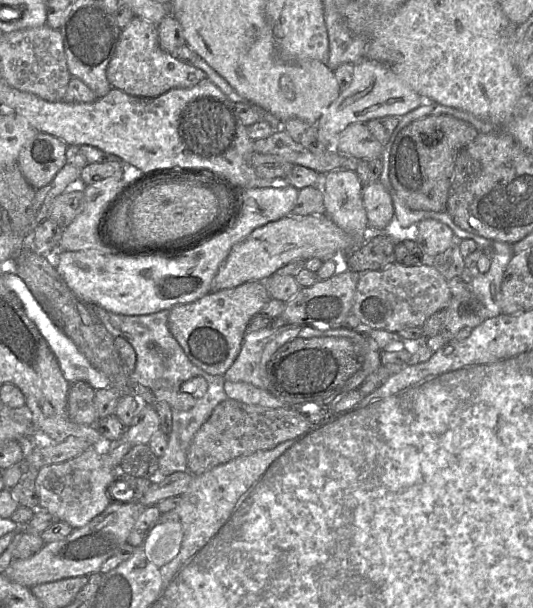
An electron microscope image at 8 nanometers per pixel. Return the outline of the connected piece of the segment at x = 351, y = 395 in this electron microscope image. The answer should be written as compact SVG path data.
M358 389L343 394L331 405L308 407L308 415L302 415L293 409L276 409L227 399L217 405L209 419L194 435L187 450L188 471L200 475L216 466L225 464L237 457L270 450L280 443L299 435L307 435L320 427L332 423L353 411L366 396Z

